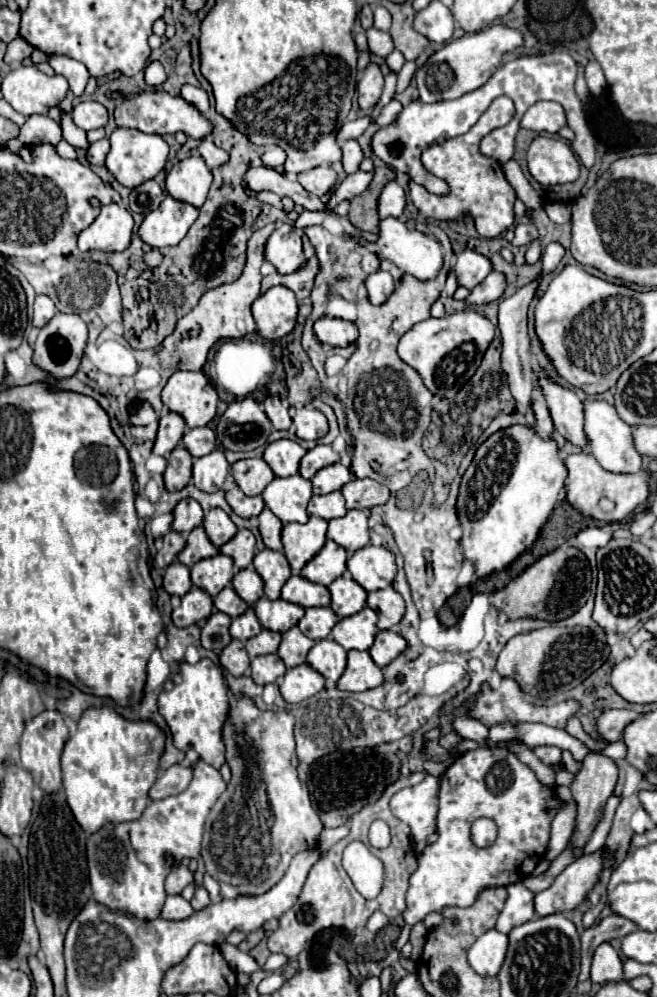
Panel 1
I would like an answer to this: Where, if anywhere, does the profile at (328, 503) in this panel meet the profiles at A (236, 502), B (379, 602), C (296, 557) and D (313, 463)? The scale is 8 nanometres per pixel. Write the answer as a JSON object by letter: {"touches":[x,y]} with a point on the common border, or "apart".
{"A":"apart","B":"apart","C":{"touches":[319,516]},"D":"apart"}

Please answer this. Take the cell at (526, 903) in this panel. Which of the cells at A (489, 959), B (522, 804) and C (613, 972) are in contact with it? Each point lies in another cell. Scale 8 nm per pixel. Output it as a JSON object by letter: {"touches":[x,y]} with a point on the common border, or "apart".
{"A":{"touches":[501,931]},"B":{"touches":[513,882]},"C":"apart"}

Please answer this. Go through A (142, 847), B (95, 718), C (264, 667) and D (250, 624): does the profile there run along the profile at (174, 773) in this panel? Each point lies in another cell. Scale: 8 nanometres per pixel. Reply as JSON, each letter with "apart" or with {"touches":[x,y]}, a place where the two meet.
{"A":{"touches":[178,792]},"B":{"touches":[152,786]},"C":"apart","D":"apart"}

